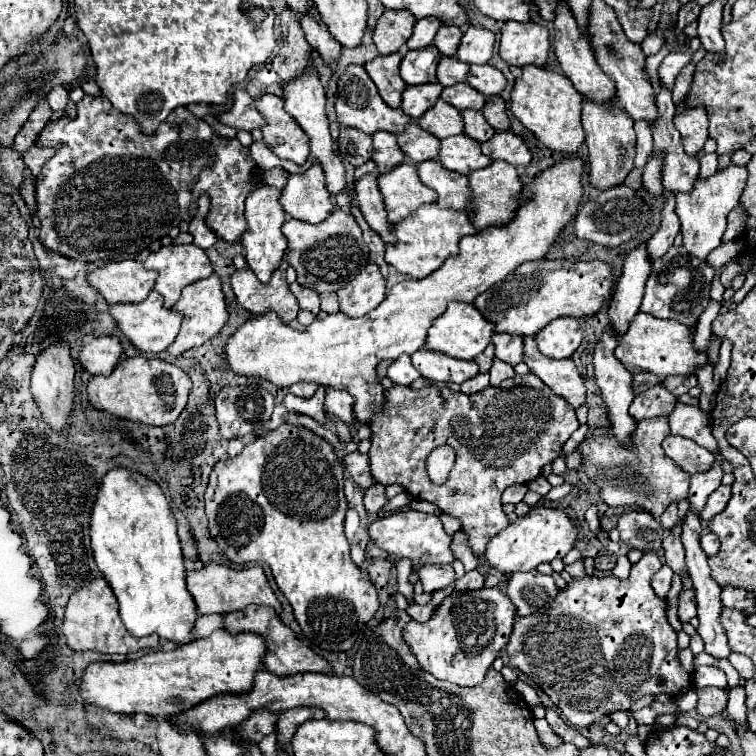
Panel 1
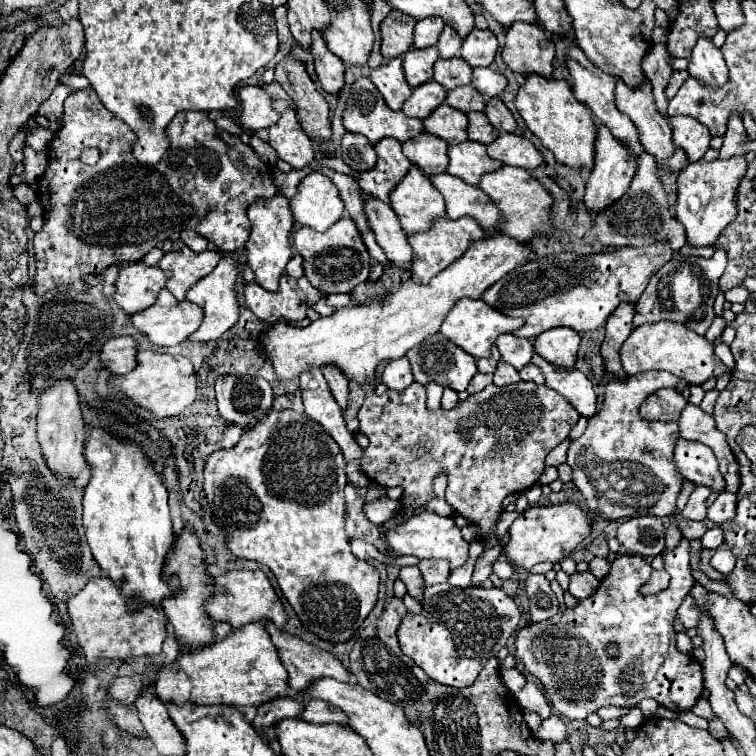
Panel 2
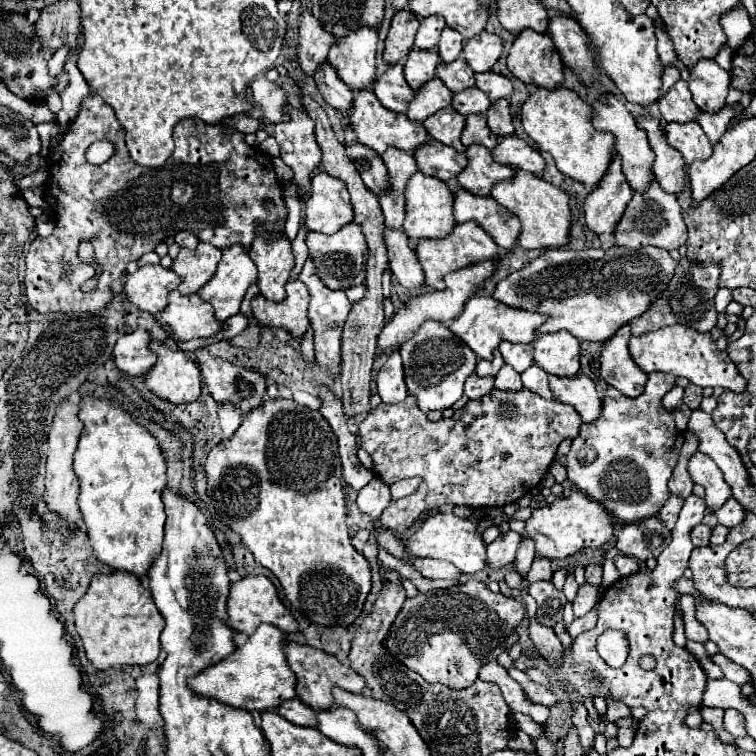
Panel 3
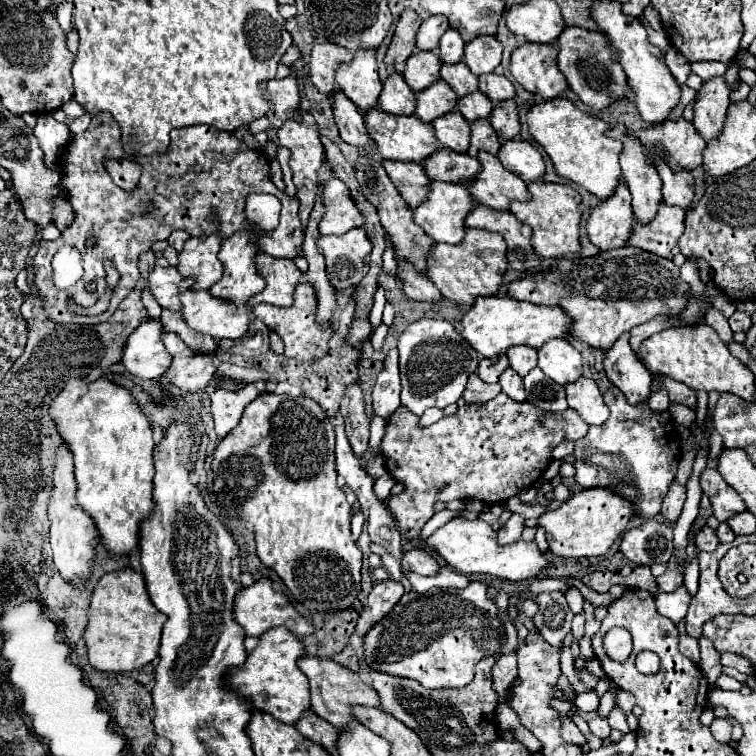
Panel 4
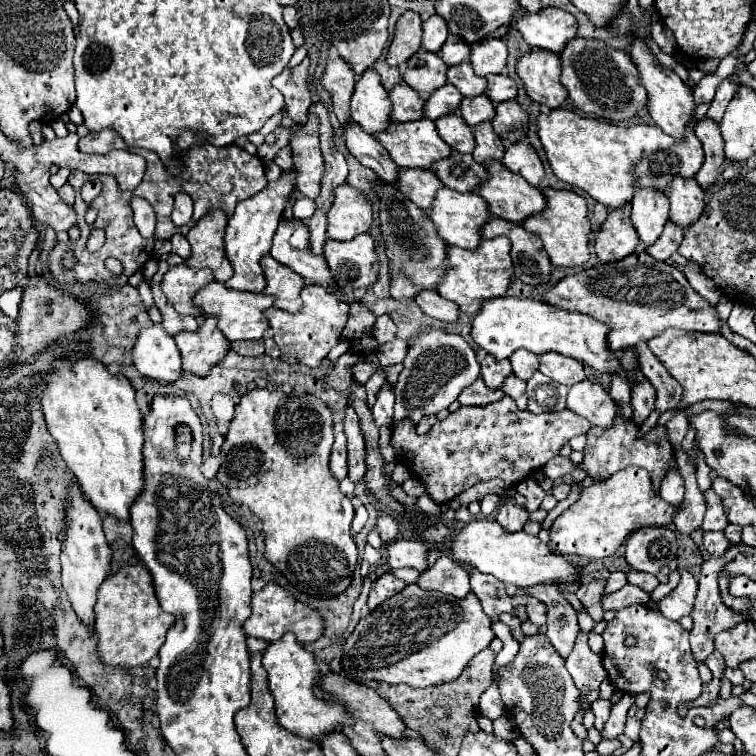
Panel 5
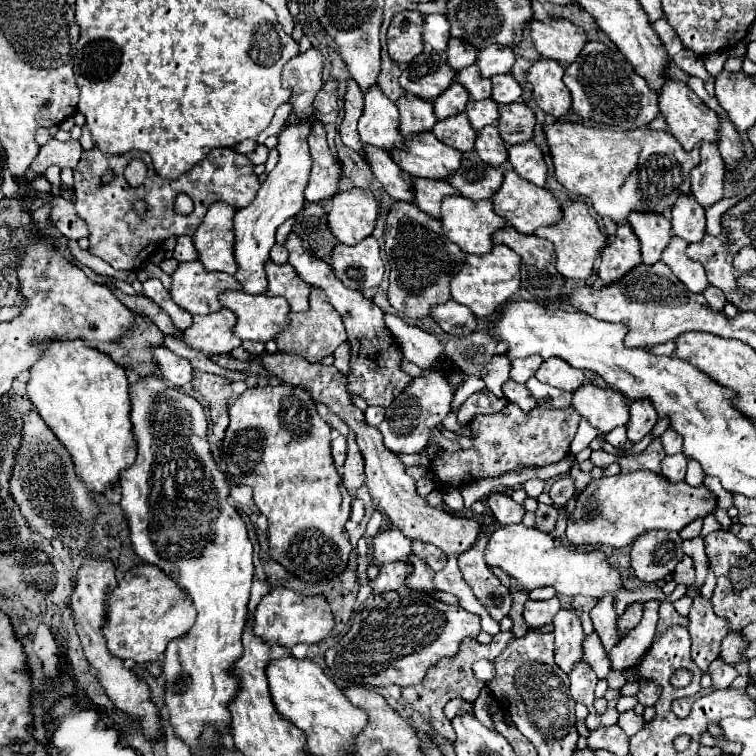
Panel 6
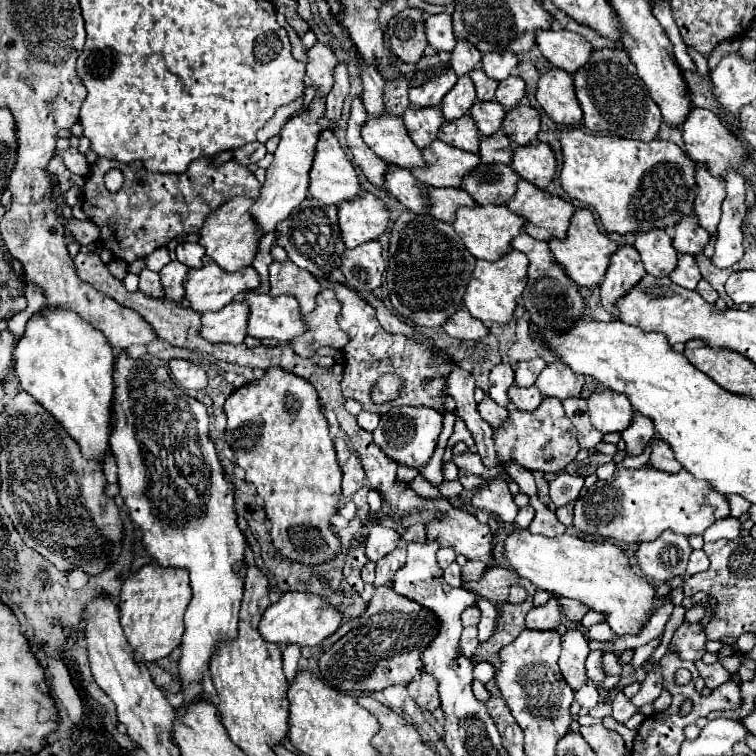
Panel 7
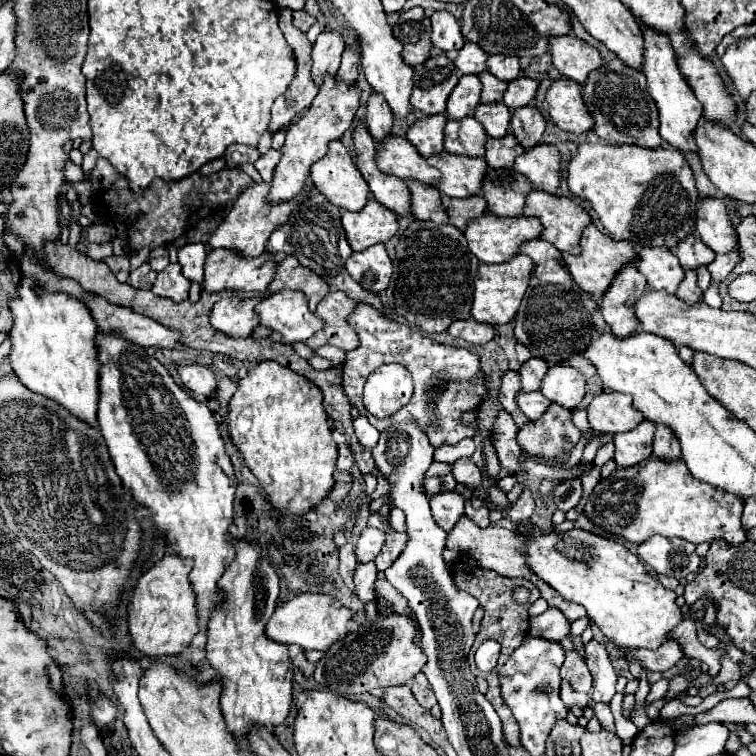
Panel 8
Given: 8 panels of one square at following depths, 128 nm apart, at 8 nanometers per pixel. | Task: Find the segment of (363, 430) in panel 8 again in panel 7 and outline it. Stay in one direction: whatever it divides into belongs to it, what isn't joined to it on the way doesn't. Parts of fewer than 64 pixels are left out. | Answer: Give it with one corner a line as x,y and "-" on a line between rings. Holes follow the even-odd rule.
362,410
356,418
358,418
358,424
364,430
368,430
368,432
372,432
378,426
378,422
380,422
380,416
378,414
372,414
372,412
366,412
366,410

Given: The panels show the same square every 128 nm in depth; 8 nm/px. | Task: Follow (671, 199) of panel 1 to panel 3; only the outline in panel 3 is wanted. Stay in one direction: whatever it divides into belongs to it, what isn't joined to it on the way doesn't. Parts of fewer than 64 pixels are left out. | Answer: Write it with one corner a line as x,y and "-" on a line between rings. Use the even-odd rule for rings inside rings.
612,246
608,250
546,250
518,272
498,282
492,298
498,302
538,314
546,314
546,322
538,334
568,330
578,340
608,340
622,324
642,314
650,302
666,288
676,260
656,246
640,250

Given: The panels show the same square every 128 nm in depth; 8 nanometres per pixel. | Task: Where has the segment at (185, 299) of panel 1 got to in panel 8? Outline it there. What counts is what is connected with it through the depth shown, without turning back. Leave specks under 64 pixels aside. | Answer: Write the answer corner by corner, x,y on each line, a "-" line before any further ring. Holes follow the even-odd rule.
334,76
324,78
320,92
314,98
312,106
296,122
292,122
286,128
286,142
280,148
282,156
274,168
272,186
266,196
268,202
290,202
304,192
306,178
310,174
310,166
326,154
330,140
338,140
348,130
348,126
354,120
358,100
360,100
360,90
356,86
340,84
334,80

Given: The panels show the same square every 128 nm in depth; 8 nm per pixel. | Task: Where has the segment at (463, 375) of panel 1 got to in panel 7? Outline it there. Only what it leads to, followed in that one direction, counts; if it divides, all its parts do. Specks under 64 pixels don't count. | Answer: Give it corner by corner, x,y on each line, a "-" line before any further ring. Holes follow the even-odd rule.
394,406
388,414
380,418
378,428
374,430
374,442
396,462
420,470
432,458
440,432
442,432
442,414
438,410
426,406

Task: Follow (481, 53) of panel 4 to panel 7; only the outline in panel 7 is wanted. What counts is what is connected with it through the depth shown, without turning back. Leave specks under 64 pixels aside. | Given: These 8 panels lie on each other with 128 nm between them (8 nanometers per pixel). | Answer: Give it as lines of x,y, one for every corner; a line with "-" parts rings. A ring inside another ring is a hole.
490,52
484,54
482,58
482,70
486,72
486,76
494,80
508,78
514,72
516,64
518,64
518,56
514,56
512,52

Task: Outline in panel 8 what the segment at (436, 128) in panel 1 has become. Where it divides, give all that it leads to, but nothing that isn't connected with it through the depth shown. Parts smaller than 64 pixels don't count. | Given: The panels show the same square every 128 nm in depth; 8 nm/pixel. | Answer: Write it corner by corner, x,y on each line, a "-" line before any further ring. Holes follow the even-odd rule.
472,116
448,120
444,128
444,150
462,156
484,156
486,132

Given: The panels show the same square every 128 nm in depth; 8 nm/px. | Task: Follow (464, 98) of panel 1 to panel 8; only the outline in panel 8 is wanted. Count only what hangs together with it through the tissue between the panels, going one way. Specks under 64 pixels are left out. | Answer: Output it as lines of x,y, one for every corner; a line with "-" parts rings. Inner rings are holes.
502,102
494,104
478,104
474,110
474,118
484,126
490,138
502,138
508,132
508,108

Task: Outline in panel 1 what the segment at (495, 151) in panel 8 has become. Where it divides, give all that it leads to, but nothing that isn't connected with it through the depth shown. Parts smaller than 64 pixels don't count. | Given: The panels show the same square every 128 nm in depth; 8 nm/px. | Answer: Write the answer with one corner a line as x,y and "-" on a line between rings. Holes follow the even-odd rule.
464,110
464,112
462,112
462,118
464,118
464,132
466,132
470,138
478,140
478,142
486,142
486,140
492,138
494,132
496,132
496,130
484,120
482,112
478,112
478,110

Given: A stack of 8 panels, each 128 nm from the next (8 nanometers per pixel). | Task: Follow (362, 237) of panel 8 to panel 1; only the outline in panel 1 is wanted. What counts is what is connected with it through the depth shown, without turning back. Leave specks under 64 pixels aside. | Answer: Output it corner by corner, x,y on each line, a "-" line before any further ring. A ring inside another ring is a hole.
318,162
302,174
288,174
280,206
290,218
304,222
322,222
326,214
334,210
332,198
324,188
324,172

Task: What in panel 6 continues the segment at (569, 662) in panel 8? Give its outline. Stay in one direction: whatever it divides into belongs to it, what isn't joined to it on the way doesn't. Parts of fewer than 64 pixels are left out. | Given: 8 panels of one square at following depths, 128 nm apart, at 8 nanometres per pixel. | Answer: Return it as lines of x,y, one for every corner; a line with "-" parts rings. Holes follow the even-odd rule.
562,608
554,616
556,636
556,664
568,674
572,666
582,658
582,624
572,608

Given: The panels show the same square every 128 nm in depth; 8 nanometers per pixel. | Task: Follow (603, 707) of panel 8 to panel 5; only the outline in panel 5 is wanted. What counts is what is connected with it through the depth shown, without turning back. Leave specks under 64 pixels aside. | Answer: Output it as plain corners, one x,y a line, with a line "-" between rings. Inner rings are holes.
580,632
574,644
574,650
568,656
568,672
574,678
574,684
578,690
598,690
598,686
608,678
604,666
602,666
602,654
594,654
588,648
586,632

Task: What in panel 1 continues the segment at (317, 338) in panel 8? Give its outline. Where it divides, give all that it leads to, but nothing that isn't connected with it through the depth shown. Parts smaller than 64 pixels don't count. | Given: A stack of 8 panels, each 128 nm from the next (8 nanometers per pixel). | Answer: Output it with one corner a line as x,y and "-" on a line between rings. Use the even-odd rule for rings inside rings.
250,268
236,270
230,276
230,284
238,304
252,314
264,314
268,310
274,310
278,318
288,324
296,318
300,310
294,294
288,290
286,274
282,270
274,270
274,276
268,284
258,282

